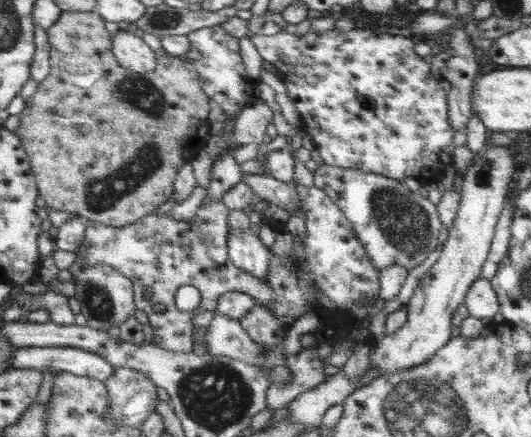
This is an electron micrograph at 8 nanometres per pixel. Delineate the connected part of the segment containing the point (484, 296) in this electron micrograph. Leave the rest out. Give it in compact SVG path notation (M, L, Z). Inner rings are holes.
M478 278L470 284L464 302L466 302L468 314L478 320L484 320L484 322L492 322L492 318L500 312L498 298L496 298L490 282L484 278Z

